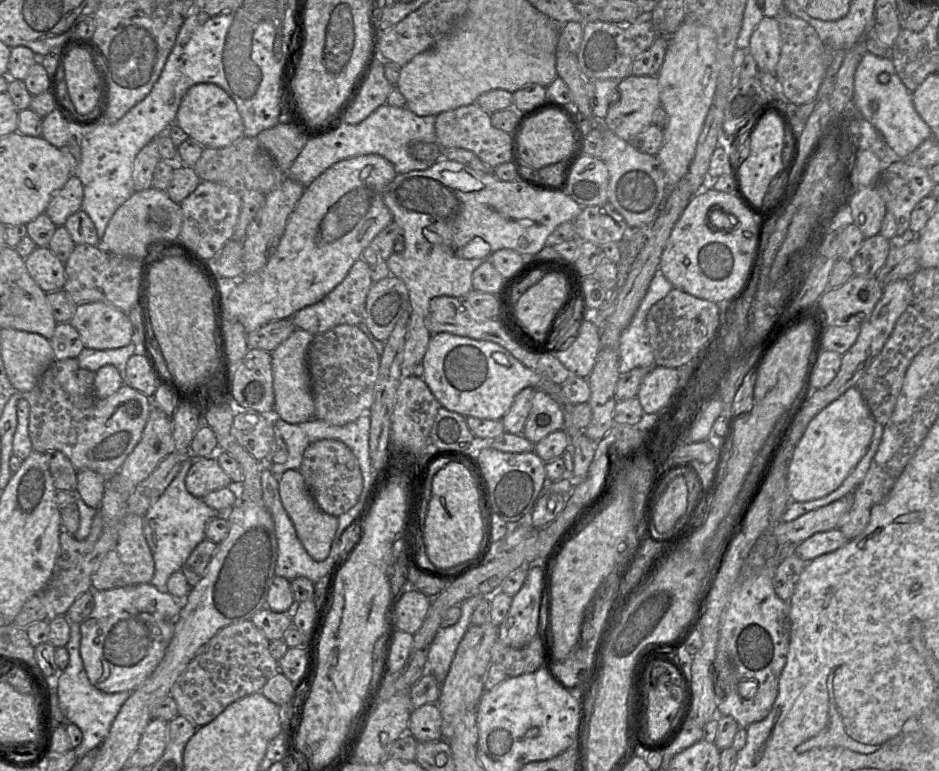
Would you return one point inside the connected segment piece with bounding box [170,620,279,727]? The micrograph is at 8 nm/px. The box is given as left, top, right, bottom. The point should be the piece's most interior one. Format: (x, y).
(236, 662)

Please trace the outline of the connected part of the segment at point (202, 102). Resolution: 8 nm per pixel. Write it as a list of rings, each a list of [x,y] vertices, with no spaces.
[[[212,83],[196,84],[187,90],[175,124],[203,148],[224,148],[244,136],[244,124],[236,103],[222,88]]]

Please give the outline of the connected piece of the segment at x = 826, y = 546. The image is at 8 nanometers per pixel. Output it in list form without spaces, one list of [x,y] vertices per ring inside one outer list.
[[[840,529],[818,532],[795,547],[795,553],[804,561],[813,559],[843,547],[848,539]]]

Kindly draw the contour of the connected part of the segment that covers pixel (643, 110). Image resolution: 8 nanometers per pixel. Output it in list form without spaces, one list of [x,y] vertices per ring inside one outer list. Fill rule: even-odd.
[[[629,75],[618,81],[620,99],[611,104],[603,125],[619,138],[629,141],[652,125],[654,111],[660,106],[657,76]]]

